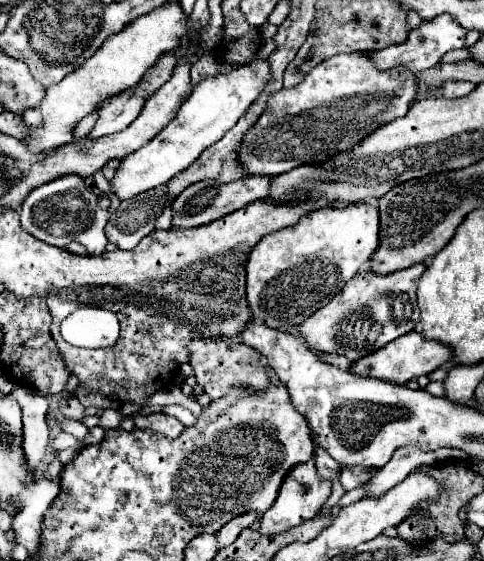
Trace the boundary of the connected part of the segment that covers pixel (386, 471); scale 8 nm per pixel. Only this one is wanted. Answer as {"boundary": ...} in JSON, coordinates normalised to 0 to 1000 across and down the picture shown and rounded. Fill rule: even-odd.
{"boundary":[[[853,797],[820,800],[812,807],[808,822],[795,832],[787,832],[779,843],[767,847],[767,854],[754,865],[754,886],[791,882],[795,875],[804,875],[804,868],[816,868],[820,861],[829,861],[866,829],[890,829],[890,825],[919,822],[919,818],[952,818],[952,804],[903,800],[890,807],[878,807],[878,804],[866,804]]]}

